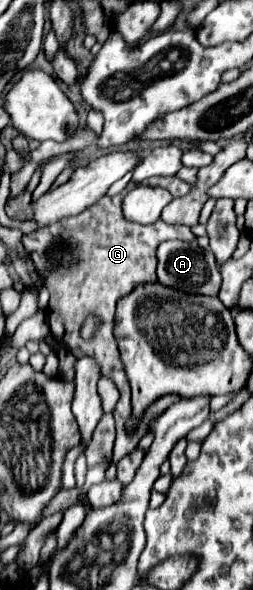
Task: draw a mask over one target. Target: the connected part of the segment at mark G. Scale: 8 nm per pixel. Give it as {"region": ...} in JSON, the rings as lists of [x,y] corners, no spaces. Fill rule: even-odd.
{"region":[[[126,190],[112,198],[102,198],[98,204],[86,208],[86,212],[80,212],[78,216],[66,216],[22,238],[28,256],[32,258],[36,270],[42,274],[44,284],[50,290],[46,316],[50,330],[54,332],[54,338],[62,342],[76,358],[92,356],[100,364],[102,376],[114,380],[120,390],[120,400],[114,408],[114,420],[116,420],[116,444],[112,458],[114,464],[122,456],[130,454],[138,446],[140,438],[146,434],[142,432],[142,428],[134,436],[126,436],[124,432],[124,422],[128,420],[132,408],[130,408],[130,386],[112,334],[116,302],[120,296],[128,294],[136,284],[156,280],[156,248],[160,242],[194,240],[190,228],[184,226],[172,226],[162,220],[150,226],[142,226],[126,220],[122,214],[124,194]],[[88,316],[98,316],[100,320],[96,340],[84,340],[80,334],[80,328]]]}

